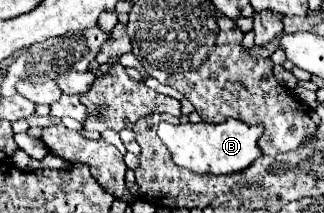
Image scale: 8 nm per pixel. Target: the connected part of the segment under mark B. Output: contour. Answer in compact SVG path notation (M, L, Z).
M226 120L220 124L208 124L208 122L200 122L200 124L166 124L162 122L158 126L158 136L164 142L164 146L168 148L172 160L180 166L180 168L188 168L192 172L200 172L200 174L236 174L242 172L244 168L248 168L258 156L260 150L256 148L258 138L262 136L260 126L250 126L238 120Z

